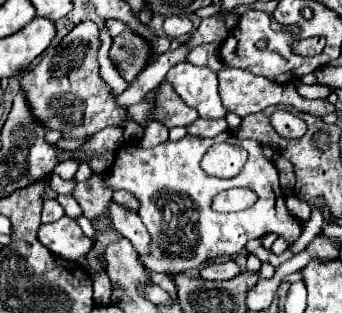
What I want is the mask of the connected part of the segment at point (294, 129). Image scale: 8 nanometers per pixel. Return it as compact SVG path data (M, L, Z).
M283 109L275 110L270 117L270 121L275 131L285 139L299 139L299 137L303 137L303 133L307 129L303 119L295 117L293 113L283 111Z

